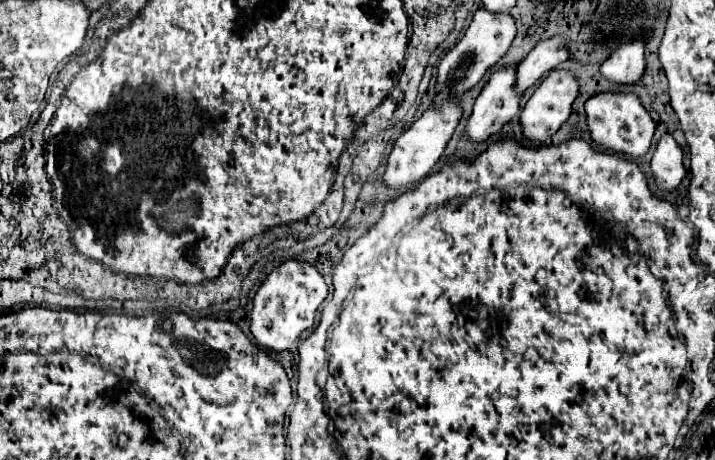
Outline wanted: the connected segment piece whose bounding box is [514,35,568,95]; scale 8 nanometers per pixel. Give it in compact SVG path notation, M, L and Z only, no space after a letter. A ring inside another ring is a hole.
M556 35L548 41L542 41L518 65L516 83L514 83L516 93L524 95L528 87L538 83L544 75L548 75L548 71L556 69L566 59L568 59L568 49L566 49L566 37L564 35Z

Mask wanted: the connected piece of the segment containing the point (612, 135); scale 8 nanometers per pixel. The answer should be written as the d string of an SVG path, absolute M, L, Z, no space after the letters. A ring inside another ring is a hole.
M598 93L590 97L586 101L586 123L590 127L592 143L606 151L628 153L632 157L642 157L650 151L654 121L634 93Z

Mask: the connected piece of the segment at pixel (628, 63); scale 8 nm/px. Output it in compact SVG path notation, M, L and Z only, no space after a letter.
M644 39L620 43L618 49L602 63L602 77L606 81L612 81L614 85L634 85L644 73L644 45Z

